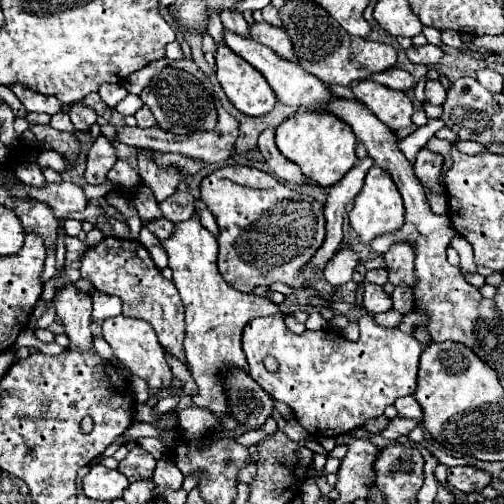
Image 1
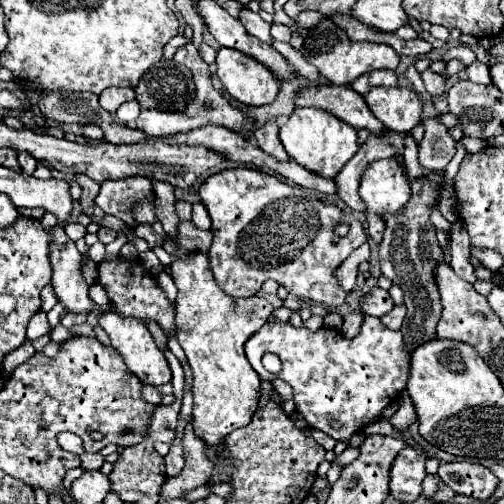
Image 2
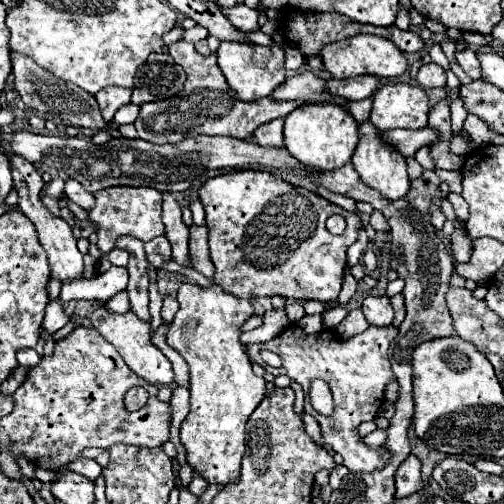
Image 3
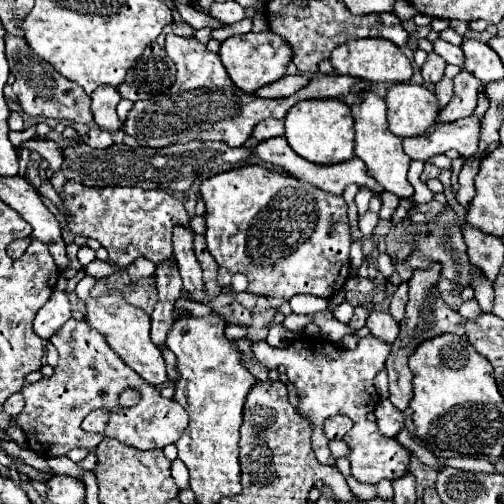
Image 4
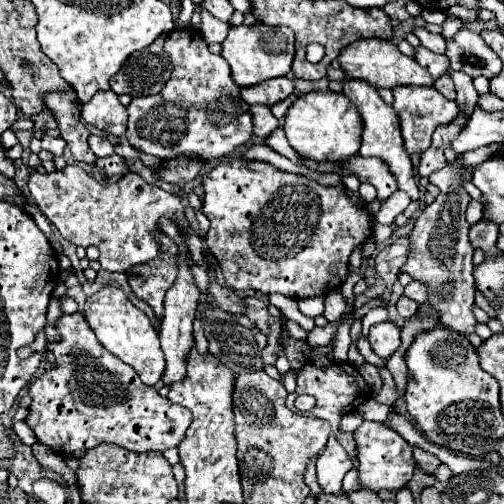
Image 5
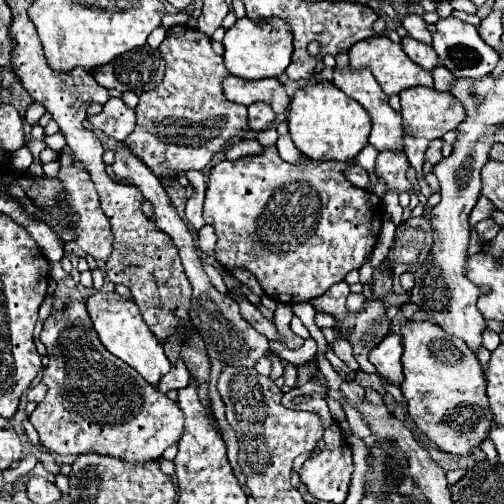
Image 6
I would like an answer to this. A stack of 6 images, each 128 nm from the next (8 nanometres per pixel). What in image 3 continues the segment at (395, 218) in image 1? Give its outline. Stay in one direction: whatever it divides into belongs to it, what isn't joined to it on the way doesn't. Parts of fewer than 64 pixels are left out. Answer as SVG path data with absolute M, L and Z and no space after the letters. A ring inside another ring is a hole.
M370 120L362 122L358 128L358 146L354 150L352 164L358 170L362 182L368 184L370 188L378 190L388 200L402 198L410 188L410 178L406 172L406 158L380 136L380 130Z

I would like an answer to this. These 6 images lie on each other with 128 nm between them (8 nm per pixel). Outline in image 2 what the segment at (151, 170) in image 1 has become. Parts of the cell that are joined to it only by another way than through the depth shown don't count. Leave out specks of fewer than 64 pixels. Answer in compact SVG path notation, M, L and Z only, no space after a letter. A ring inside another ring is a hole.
M154 180L154 192L156 192L156 216L168 236L178 236L178 224L180 218L174 210L174 188L170 184Z

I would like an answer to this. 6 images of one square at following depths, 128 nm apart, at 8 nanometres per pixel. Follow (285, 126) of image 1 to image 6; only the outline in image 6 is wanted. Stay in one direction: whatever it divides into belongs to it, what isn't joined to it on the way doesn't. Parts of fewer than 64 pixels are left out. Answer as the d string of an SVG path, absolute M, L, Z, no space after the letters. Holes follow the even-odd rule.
M314 82L296 90L288 112L290 138L312 160L348 160L368 144L372 120L368 112L332 82Z

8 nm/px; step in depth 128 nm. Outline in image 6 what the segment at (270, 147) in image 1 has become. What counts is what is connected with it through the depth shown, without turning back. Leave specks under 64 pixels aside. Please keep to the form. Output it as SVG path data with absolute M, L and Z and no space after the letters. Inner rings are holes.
M256 102L252 106L248 106L248 124L254 132L260 132L260 130L266 130L268 126L272 126L276 114L272 112L272 106L270 104L264 104L264 102Z

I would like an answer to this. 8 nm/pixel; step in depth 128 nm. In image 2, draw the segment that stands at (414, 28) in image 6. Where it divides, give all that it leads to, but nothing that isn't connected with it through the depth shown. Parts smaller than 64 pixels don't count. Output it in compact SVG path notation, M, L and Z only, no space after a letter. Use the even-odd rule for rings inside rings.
M478 60L466 66L466 74L468 74L468 78L470 78L472 82L476 82L476 84L484 84L484 86L486 86L486 84L492 84L488 66L482 64L482 62L478 62Z

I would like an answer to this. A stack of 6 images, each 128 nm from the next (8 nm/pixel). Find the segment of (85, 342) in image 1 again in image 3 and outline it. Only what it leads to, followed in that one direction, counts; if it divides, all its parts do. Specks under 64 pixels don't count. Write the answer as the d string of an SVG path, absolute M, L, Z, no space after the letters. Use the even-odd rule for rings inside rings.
M12 156L12 176L14 176L14 188L18 192L18 208L34 224L34 228L38 232L38 240L40 240L40 244L44 246L44 250L48 254L50 268L52 268L52 276L58 278L58 280L80 278L82 276L82 270L84 270L84 262L82 262L80 250L76 248L76 240L72 236L72 228L62 218L54 216L40 202L40 190L44 186L44 180L36 172L36 168L32 168L32 162L24 160L22 156Z

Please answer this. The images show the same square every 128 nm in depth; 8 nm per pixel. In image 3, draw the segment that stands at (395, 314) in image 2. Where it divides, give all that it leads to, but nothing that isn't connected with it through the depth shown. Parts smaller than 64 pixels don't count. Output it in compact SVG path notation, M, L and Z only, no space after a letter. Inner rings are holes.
M396 294L396 296L392 296L390 298L390 304L392 304L392 308L394 308L394 326L398 328L400 324L402 324L402 320L404 320L404 296L402 294Z

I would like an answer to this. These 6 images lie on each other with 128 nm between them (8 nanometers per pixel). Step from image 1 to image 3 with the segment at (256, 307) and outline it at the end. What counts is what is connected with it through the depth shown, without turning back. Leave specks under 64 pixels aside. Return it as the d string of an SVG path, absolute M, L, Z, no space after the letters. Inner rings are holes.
M182 284L178 290L178 302L180 310L166 332L166 342L188 362L190 368L190 412L180 428L180 442L186 450L186 462L192 466L192 472L200 474L210 484L234 484L240 478L240 460L244 456L244 426L266 392L266 380L252 372L252 364L238 340L242 334L240 328L254 314L254 308L250 300L226 294L216 284L210 288Z

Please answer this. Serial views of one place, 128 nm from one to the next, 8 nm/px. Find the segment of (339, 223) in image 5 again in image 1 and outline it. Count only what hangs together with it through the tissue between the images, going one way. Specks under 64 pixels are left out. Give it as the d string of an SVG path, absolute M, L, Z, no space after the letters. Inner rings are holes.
M238 164L214 170L210 176L206 176L202 180L200 192L202 192L202 196L200 196L202 202L214 214L216 224L220 228L218 270L232 288L252 294L252 290L260 284L270 286L274 282L284 282L296 290L312 288L324 298L334 296L336 288L332 284L328 284L322 274L316 274L312 278L306 278L302 274L302 268L312 260L312 256L318 252L318 248L322 246L324 236L326 236L324 206L320 202L316 202L312 196L306 196L298 190L288 188L284 182L280 182L272 174L266 174L266 172L250 168L250 166L238 166Z

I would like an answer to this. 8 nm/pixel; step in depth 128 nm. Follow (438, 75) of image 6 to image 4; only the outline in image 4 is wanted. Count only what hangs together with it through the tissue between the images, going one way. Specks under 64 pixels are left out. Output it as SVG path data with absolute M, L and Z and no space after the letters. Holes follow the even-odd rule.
M444 76L440 82L436 82L436 90L434 92L436 92L438 100L440 100L440 108L444 108L448 104L448 100L451 100L454 95L454 82Z

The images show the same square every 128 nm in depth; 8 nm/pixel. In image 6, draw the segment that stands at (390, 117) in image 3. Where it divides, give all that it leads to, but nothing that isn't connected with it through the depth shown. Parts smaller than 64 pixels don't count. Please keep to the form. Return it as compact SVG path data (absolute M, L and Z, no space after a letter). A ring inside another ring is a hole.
M416 86L412 90L400 92L400 104L402 104L402 130L404 130L404 152L408 152L408 162L416 170L416 178L420 182L420 194L430 198L432 188L428 186L424 174L422 174L422 162L424 162L424 152L428 144L436 138L442 138L442 134L454 130L464 118L464 106L450 94L450 92L438 92L434 88L424 88Z

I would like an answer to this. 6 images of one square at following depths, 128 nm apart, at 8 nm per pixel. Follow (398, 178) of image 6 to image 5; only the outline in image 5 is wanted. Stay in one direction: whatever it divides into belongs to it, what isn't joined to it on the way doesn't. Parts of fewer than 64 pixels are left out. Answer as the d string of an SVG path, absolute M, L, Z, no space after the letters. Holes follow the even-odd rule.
M354 156L346 160L346 166L350 172L354 172L360 182L370 182L378 190L378 202L388 200L398 188L396 188L396 178L392 172L388 172L388 166L376 158L362 158Z

